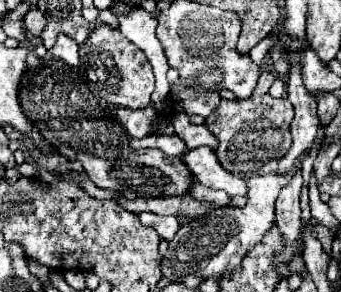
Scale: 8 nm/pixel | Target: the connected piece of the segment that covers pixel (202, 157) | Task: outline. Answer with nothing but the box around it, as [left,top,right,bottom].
[182,147,246,197]

